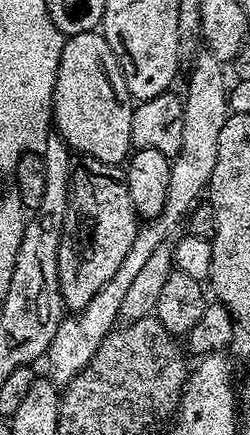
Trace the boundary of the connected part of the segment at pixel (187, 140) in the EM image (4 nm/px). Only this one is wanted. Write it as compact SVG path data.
M200 53L191 64L192 72L188 75L188 92L183 92L184 116L182 117L182 149L171 156L170 185L166 185L166 205L156 219L141 222L136 228L134 245L130 245L130 253L118 265L118 273L90 297L90 305L75 313L65 314L58 325L58 333L54 333L54 341L50 341L46 364L47 374L53 383L66 385L94 357L98 345L117 326L122 309L122 297L130 289L136 274L146 265L146 260L158 249L158 245L169 242L172 229L183 219L184 214L196 203L196 198L203 196L208 190L208 182L214 173L214 161L218 161L218 136L222 133L222 125L226 125L230 108L228 105L229 88L224 87L224 75L220 72L221 60L207 53Z

